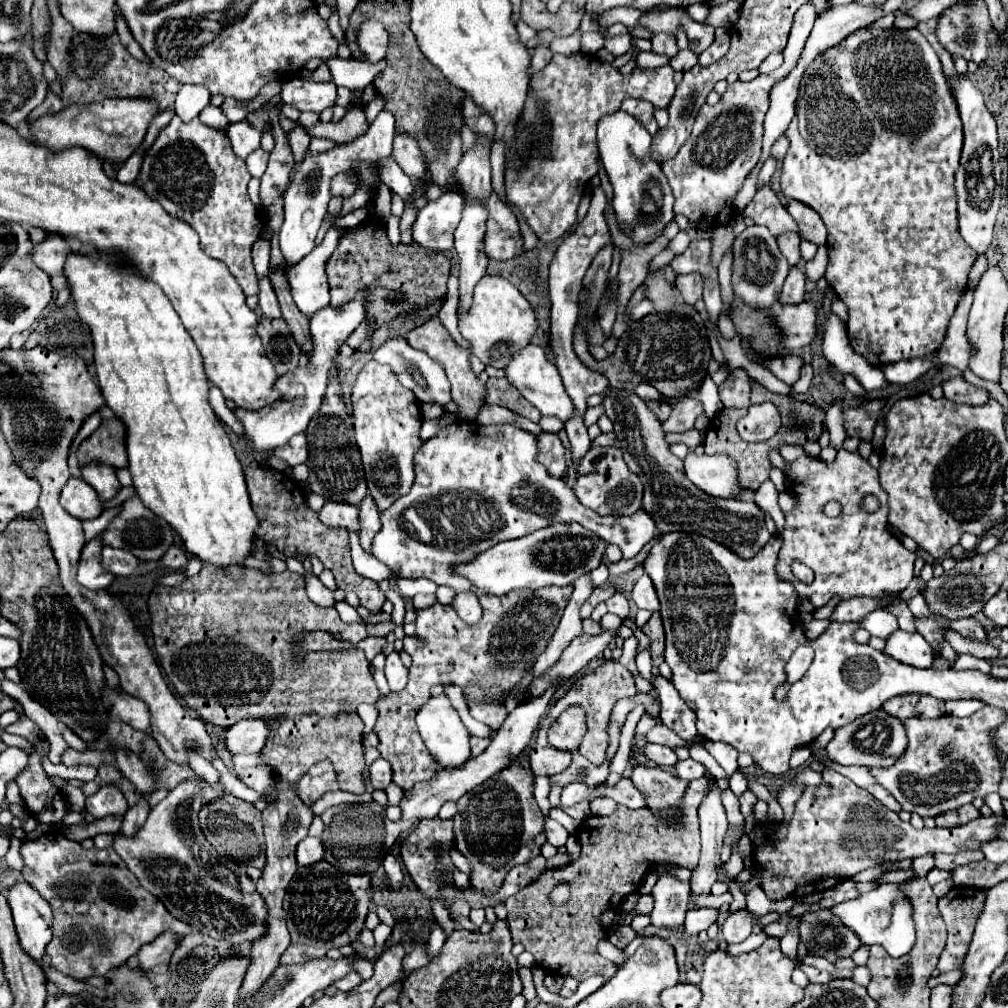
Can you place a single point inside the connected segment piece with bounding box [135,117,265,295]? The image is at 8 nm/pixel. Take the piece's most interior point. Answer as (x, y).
(191, 169)

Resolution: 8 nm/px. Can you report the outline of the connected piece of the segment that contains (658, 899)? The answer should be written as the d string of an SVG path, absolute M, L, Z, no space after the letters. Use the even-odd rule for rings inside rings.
M661 873L651 893L655 899L655 907L649 915L651 925L673 931L679 929L685 923L689 893L689 881L681 881L669 873Z

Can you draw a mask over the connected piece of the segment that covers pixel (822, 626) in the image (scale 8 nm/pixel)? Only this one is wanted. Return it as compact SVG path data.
M813 619L813 621L809 621L809 623L805 625L805 635L807 635L807 639L817 639L827 627L829 627L829 621L827 621L827 619L825 619L825 621Z

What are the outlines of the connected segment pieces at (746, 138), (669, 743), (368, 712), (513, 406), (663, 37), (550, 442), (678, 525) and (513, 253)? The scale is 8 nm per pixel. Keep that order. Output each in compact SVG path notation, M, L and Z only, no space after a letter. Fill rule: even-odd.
M805 3L795 13L795 23L791 29L789 43L783 51L785 61L779 69L759 75L751 83L735 81L727 87L727 91L721 95L721 101L717 105L703 105L693 133L687 139L687 143L679 149L679 153L665 161L661 165L675 197L675 215L687 215L689 221L695 221L697 225L697 237L701 239L701 225L707 223L713 227L725 225L733 217L733 201L737 191L741 189L745 177L751 173L751 169L757 165L761 155L761 141L763 141L763 115L767 113L769 93L779 79L787 77L795 63L799 61L799 55L803 51L803 43L807 41L813 23L817 19L817 9L813 3Z
M655 725L645 737L647 737L649 743L659 743L659 745L665 745L665 747L671 747L671 749L681 747L681 745L687 745L675 731L671 731L665 725Z
M361 704L358 706L357 713L364 722L364 730L362 735L362 738L364 738L365 735L373 730L378 718L378 710L374 705Z
M491 377L487 381L487 401L497 403L501 407L507 407L507 409L511 409L511 411L535 421L535 423L541 417L541 413L535 407L531 407L531 403L505 379L493 379Z
M655 33L655 37L651 39L653 43L653 51L655 53L661 53L661 55L667 55L667 57L675 57L679 53L679 47L677 47L677 37L675 33Z
M541 431L541 435L537 435L537 443L539 443L539 463L555 477L563 477L567 467L565 467L565 447L559 439L557 433L551 431Z
M609 389L605 393L603 407L605 415L615 425L615 435L619 439L619 447L623 451L627 467L635 471L635 475L639 475L641 483L645 485L643 511L651 515L661 533L699 533L725 545L743 559L755 557L757 551L765 547L765 543L771 539L771 533L765 527L763 511L753 501L715 499L691 485L685 477L683 461L669 451L669 443L665 441L665 433L661 429L659 419L653 415L653 411L645 405L643 399L623 389Z
M491 193L487 199L489 219L487 219L487 235L485 235L485 253L489 259L509 261L525 253L523 239L519 233L519 225L511 209Z

